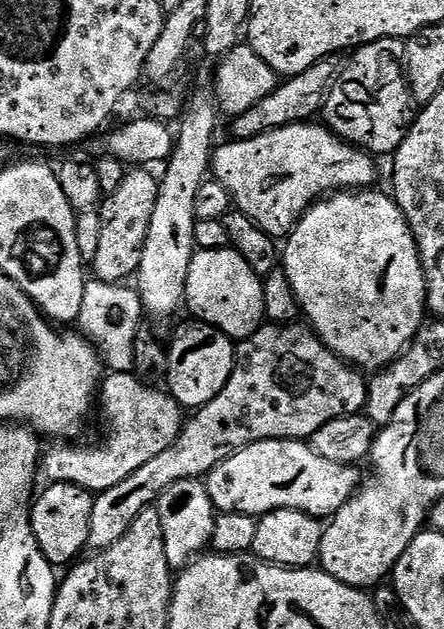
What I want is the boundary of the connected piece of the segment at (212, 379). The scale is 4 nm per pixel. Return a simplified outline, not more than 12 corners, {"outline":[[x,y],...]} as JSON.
{"outline":[[191,322],[167,348],[166,387],[199,409],[222,393],[233,340]]}

